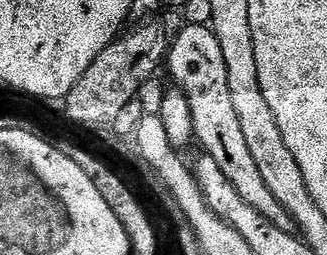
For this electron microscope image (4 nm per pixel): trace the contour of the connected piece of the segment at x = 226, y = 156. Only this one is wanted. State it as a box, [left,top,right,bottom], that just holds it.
[167,25,291,230]

